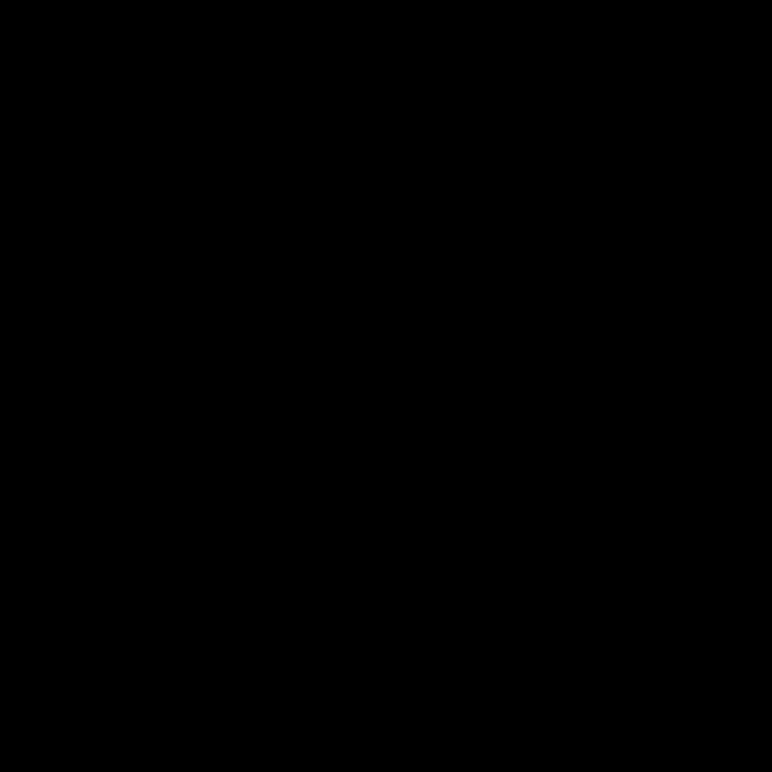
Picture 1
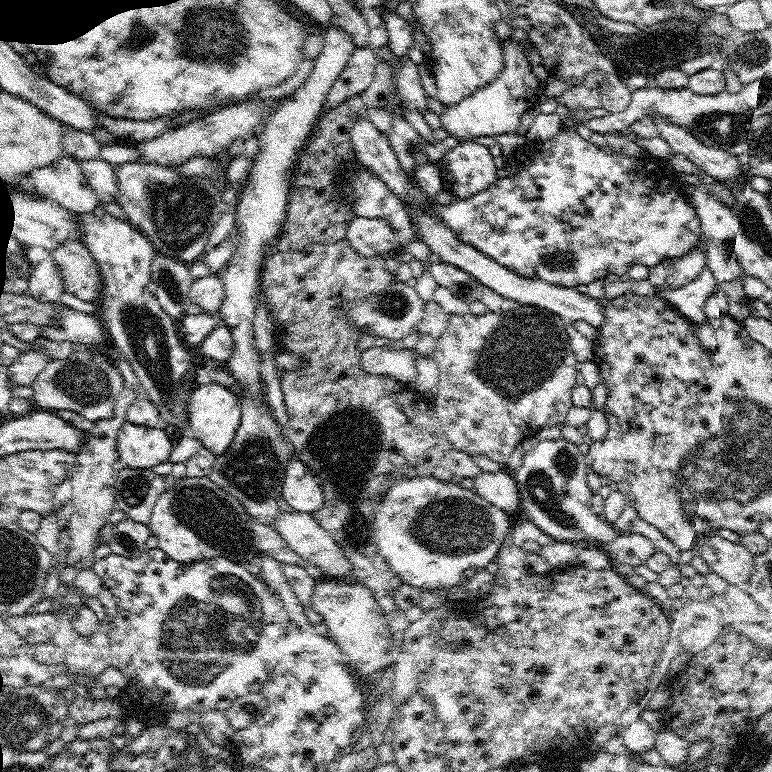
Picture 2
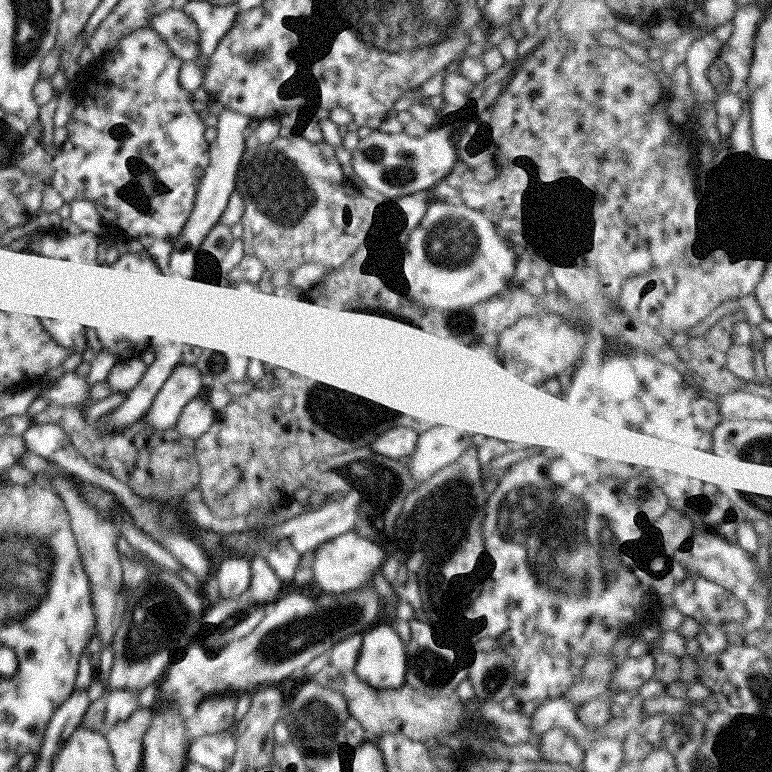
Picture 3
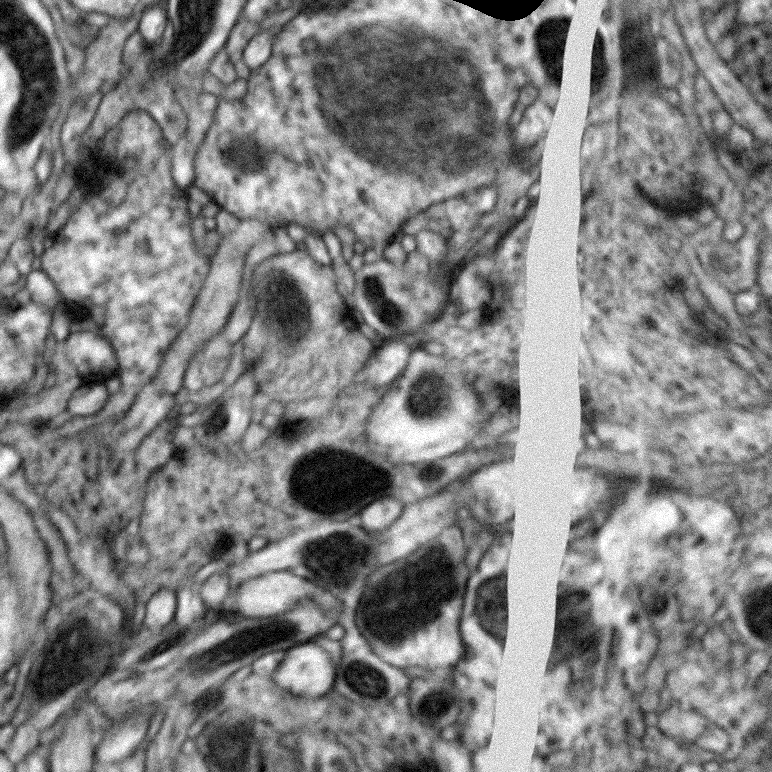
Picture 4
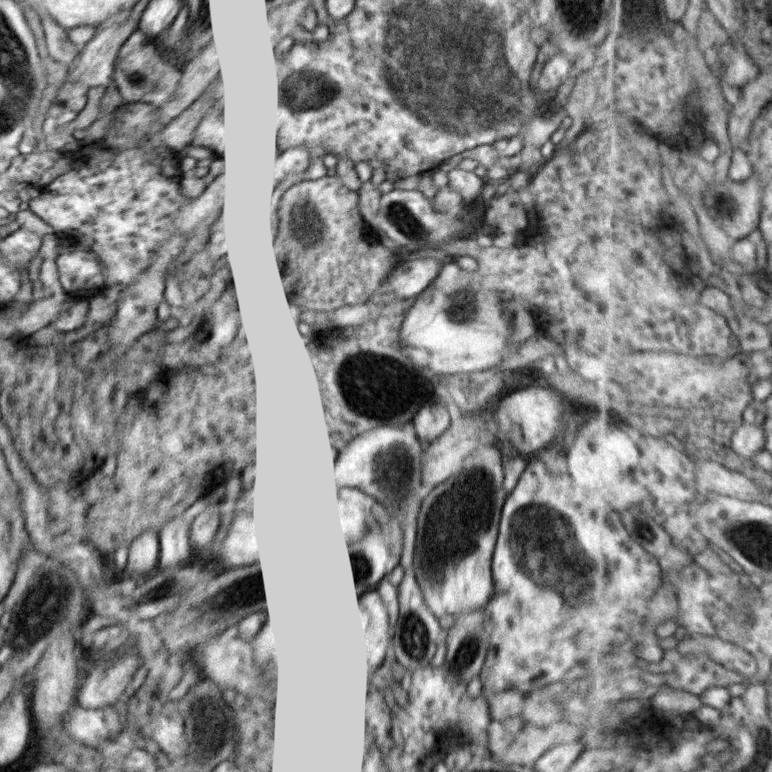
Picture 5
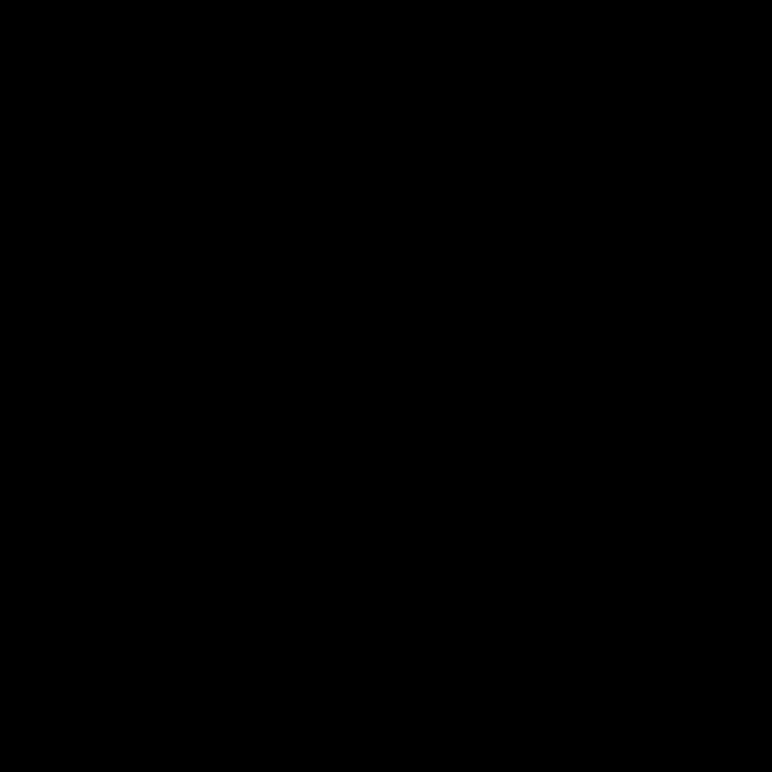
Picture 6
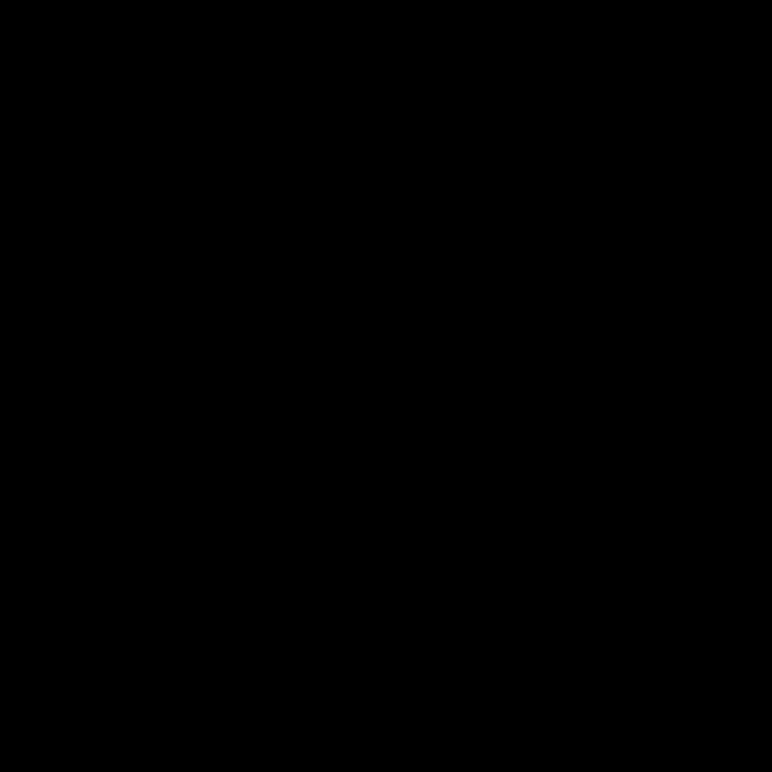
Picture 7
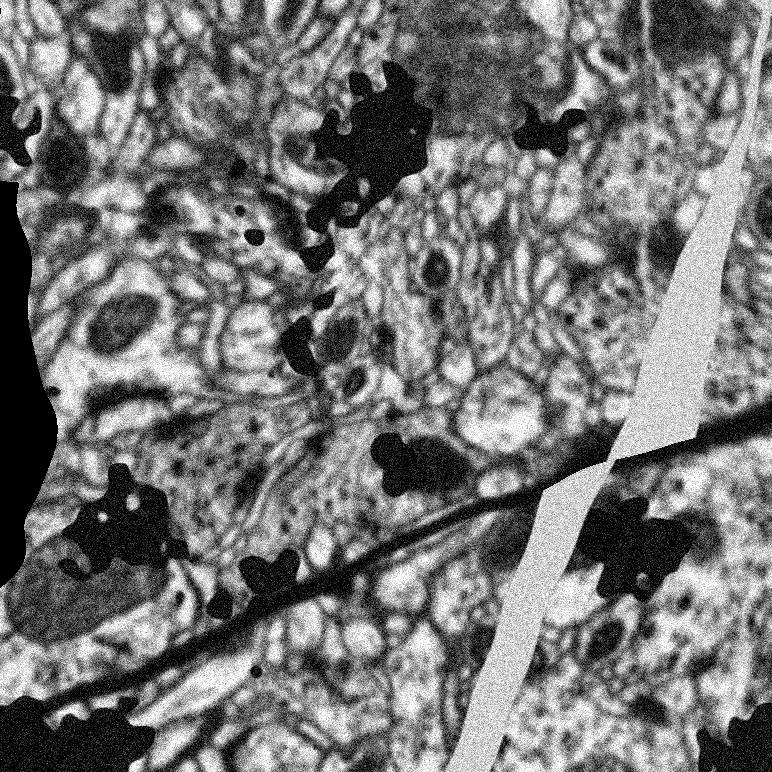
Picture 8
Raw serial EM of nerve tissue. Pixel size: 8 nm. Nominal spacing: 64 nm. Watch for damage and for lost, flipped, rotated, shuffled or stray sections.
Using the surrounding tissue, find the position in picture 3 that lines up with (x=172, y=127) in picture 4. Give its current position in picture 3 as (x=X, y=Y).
(x=180, y=40)

